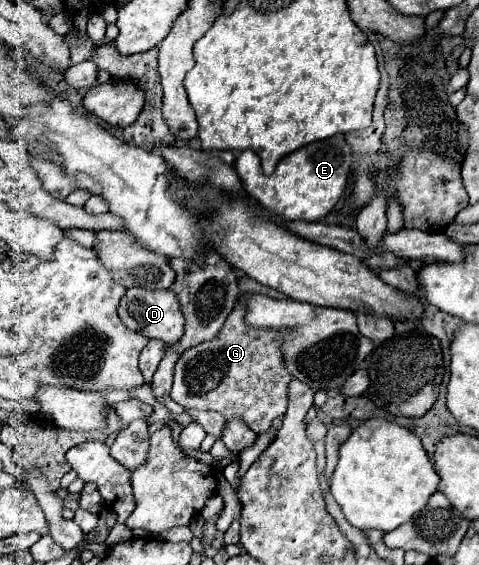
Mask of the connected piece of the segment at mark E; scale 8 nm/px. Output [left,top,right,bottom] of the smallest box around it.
[235,136,351,222]

